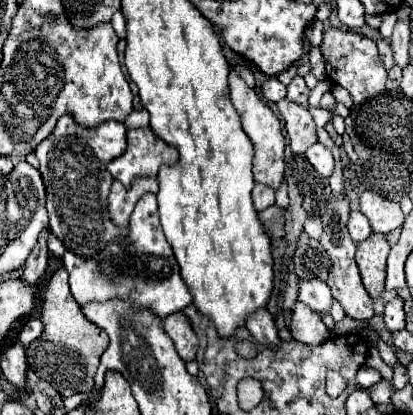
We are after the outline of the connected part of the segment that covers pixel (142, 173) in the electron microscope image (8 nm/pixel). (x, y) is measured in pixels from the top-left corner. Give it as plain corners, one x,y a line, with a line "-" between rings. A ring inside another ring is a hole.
150,127
128,129
128,147
126,151
108,163
108,171
124,187
132,185
134,177
152,177
158,175
162,163
176,163
178,151
164,143

